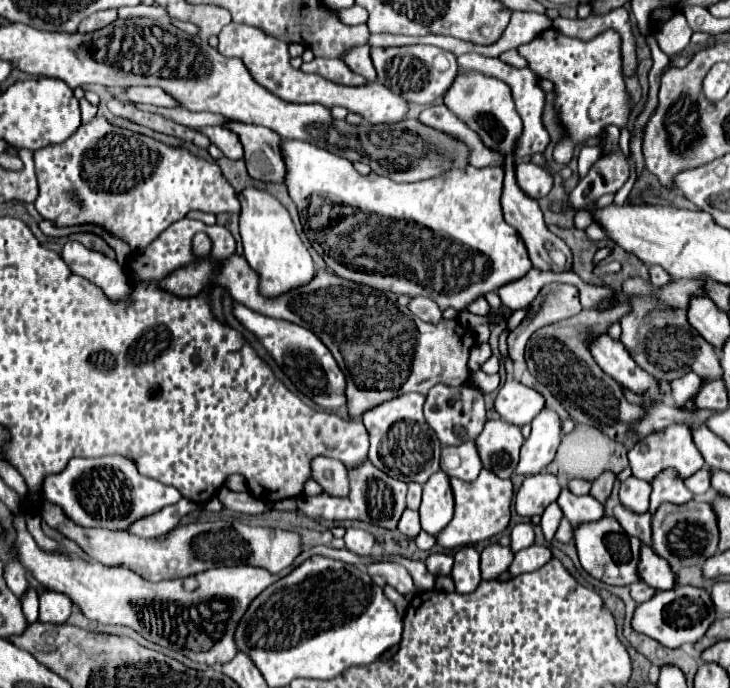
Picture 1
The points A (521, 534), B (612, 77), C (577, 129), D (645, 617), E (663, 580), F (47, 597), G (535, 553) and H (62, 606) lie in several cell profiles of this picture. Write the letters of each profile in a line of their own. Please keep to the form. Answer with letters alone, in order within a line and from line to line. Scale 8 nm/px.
A
B C
D
E
F H
G

